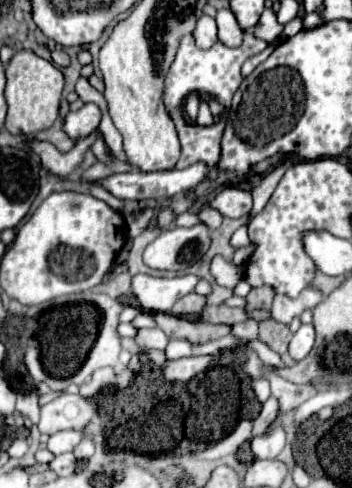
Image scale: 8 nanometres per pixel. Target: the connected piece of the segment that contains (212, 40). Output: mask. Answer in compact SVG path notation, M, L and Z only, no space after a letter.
M200 16L198 24L194 28L194 38L196 38L196 46L198 48L210 48L218 42L216 36L216 22L210 16Z

